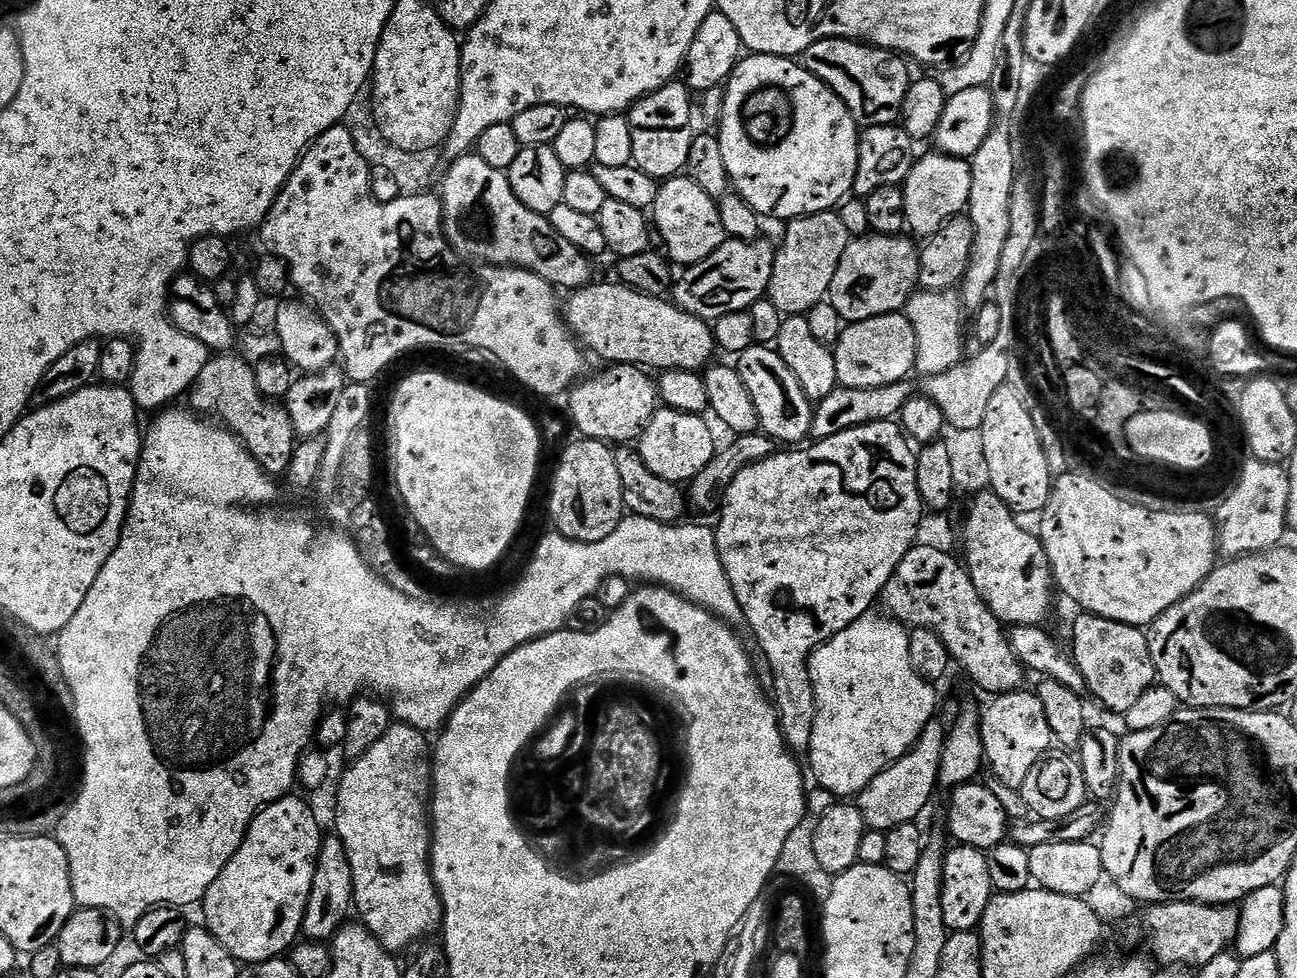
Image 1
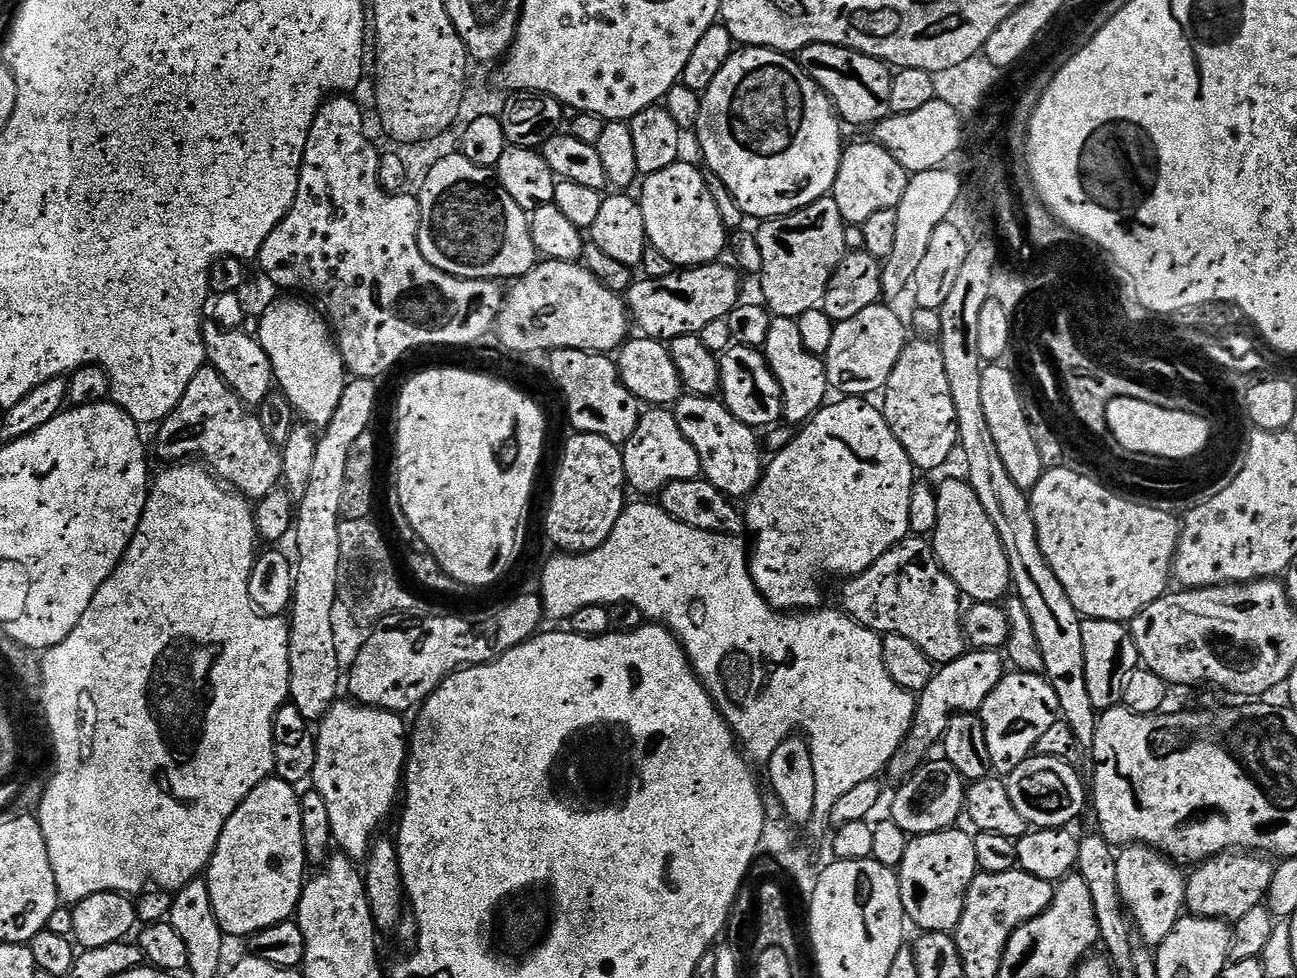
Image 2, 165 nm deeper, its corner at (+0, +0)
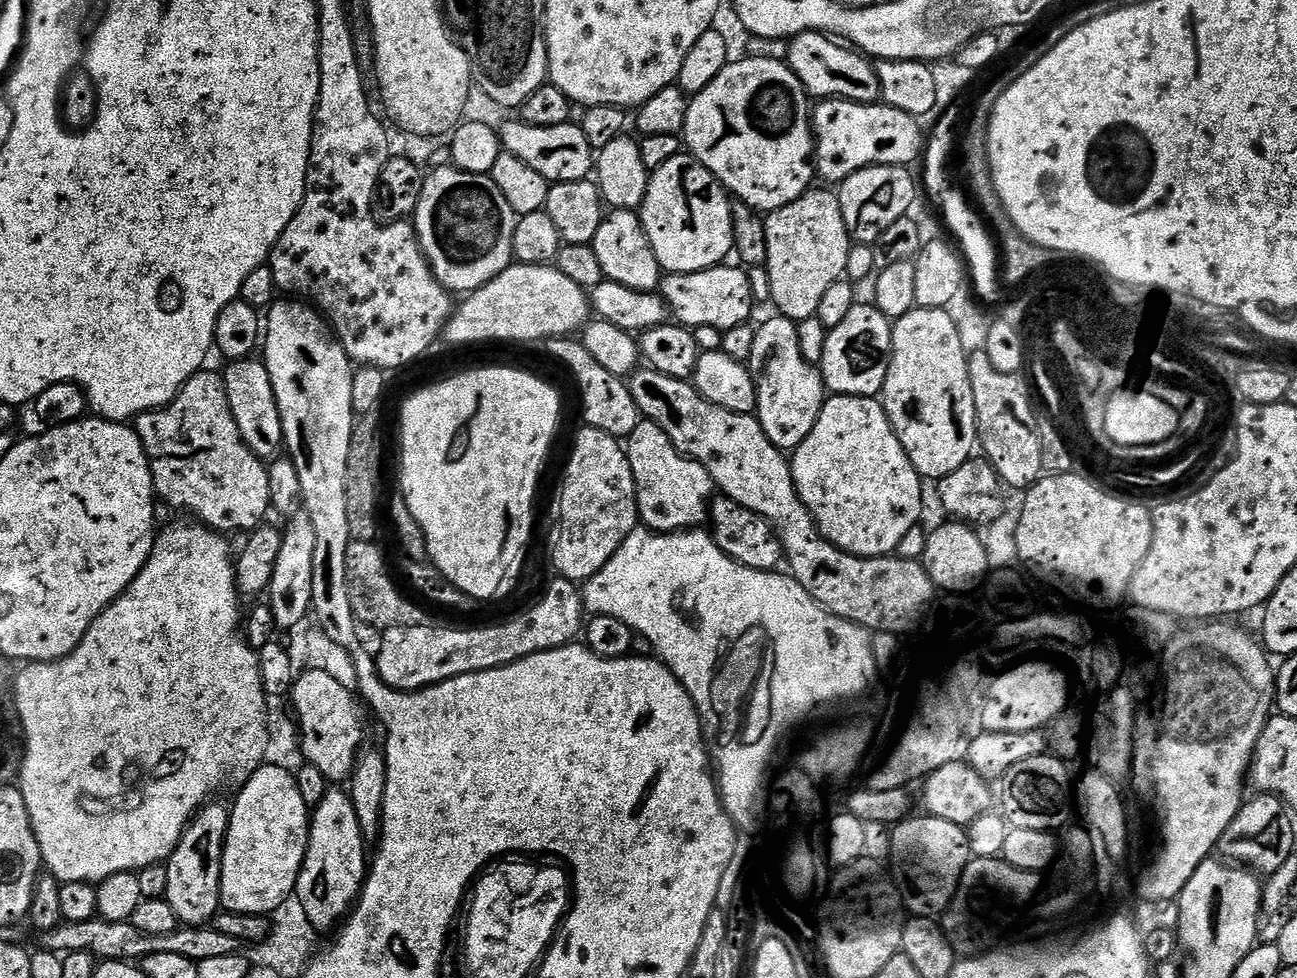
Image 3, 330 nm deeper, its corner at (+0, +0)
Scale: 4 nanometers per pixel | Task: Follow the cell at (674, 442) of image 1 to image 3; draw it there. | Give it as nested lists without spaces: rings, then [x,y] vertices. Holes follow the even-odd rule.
[[[641,419],[640,425],[626,438],[626,451],[630,470],[634,474],[636,510],[643,527],[653,532],[682,532],[696,530],[709,519],[710,501],[714,485],[708,471],[690,456],[683,456],[670,442],[670,438],[652,420]]]

